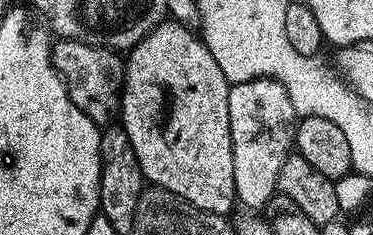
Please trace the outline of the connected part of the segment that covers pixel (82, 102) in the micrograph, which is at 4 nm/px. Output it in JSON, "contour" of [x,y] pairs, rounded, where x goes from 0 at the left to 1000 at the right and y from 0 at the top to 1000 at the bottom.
{"contour":[[[158,162],[137,191],[137,277],[166,332],[196,451],[206,451],[217,485],[228,485],[252,528],[268,536],[295,532],[306,494],[311,506],[324,460],[335,285],[332,243],[316,217]]]}

